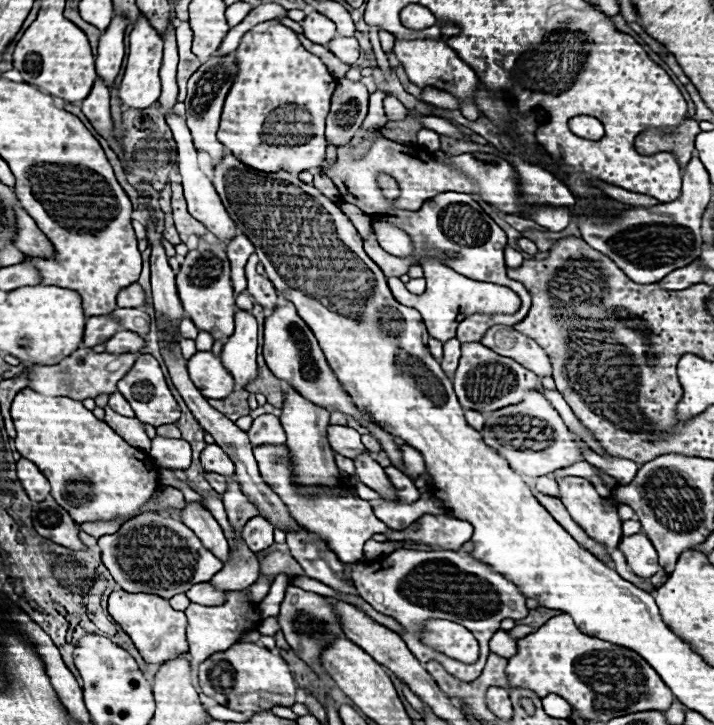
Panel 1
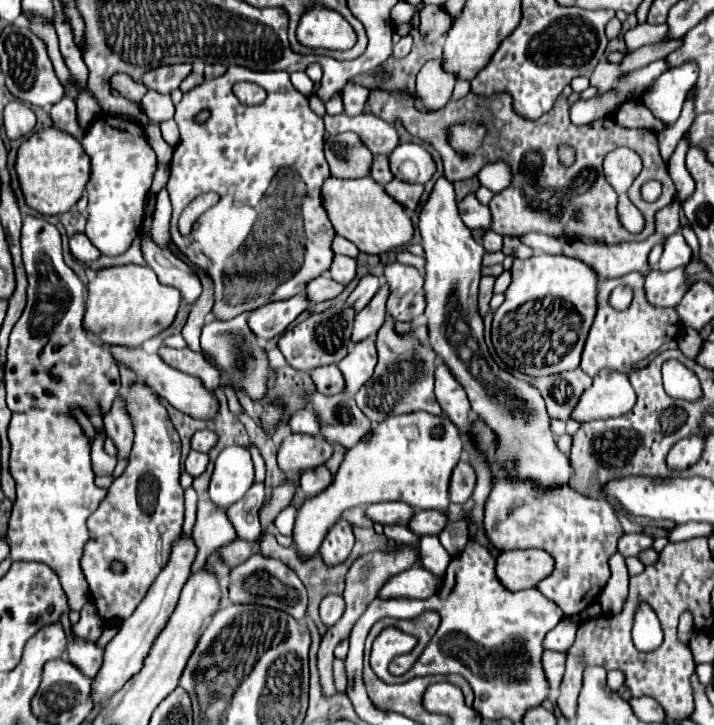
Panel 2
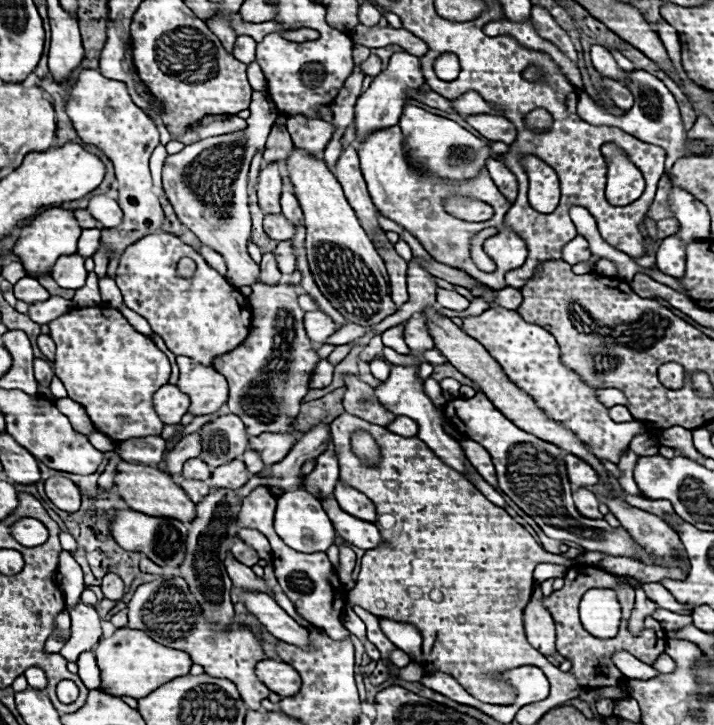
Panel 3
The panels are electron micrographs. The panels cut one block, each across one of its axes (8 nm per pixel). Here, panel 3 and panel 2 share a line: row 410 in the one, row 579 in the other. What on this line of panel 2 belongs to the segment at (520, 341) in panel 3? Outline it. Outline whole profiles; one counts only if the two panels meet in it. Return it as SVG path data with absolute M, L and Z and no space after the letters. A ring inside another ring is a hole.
M494 470L494 488L492 494L486 502L486 514L484 514L484 528L490 538L490 542L498 550L522 550L522 548L542 548L550 552L556 560L554 572L544 578L538 584L538 590L554 600L566 616L576 616L584 612L592 602L598 600L600 592L604 590L608 578L610 578L610 568L608 560L612 554L618 552L618 538L624 534L622 524L618 520L618 514L614 506L604 500L604 498L590 498L580 492L576 492L570 486L564 486L560 490L552 490L548 494L538 494L532 486L530 480L516 480L508 478L506 472Z

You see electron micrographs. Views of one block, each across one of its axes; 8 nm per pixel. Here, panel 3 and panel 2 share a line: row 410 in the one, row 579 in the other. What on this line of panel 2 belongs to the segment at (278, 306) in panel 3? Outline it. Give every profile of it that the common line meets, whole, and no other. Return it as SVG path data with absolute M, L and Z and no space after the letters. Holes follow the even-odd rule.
M254 554L244 564L236 566L232 570L230 586L228 586L228 598L234 604L250 602L250 604L272 606L276 610L288 612L296 620L302 620L304 612L306 612L306 588L300 582L300 578L288 566L284 566L280 560L264 558L262 554Z

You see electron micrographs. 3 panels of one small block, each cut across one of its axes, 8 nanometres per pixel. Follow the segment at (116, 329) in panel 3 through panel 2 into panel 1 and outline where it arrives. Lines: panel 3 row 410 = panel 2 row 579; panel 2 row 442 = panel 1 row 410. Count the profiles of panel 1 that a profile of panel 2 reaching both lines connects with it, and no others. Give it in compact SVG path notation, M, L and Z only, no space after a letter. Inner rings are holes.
M140 354L138 356L132 370L118 382L118 392L122 392L122 396L130 402L136 418L144 424L150 424L150 426L158 428L158 426L164 426L164 424L174 424L180 418L178 402L174 400L166 380L164 380L160 364L150 354Z

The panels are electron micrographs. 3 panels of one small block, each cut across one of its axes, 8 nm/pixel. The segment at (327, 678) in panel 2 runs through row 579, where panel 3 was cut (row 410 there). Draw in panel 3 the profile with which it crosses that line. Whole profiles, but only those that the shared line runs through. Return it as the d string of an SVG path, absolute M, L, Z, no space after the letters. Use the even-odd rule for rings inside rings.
M346 376L346 394L344 394L344 408L348 414L364 418L372 424L378 426L388 426L392 420L396 420L396 416L392 412L388 412L378 400L376 394L372 392L372 386L364 384L362 380L358 380L356 376Z

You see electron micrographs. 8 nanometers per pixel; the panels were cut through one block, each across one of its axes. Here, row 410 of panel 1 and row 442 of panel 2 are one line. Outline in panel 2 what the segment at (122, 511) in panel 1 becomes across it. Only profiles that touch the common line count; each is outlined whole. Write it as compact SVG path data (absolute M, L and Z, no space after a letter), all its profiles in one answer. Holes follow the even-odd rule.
M28 410L20 414L12 414L8 426L8 438L12 444L10 452L10 474L16 482L16 502L10 516L8 540L10 540L10 556L12 560L28 560L28 562L44 562L56 570L65 592L70 598L70 608L82 610L88 602L88 584L84 572L80 572L80 558L84 554L84 546L90 538L86 520L104 500L106 490L94 484L94 470L90 460L90 438L84 434L80 422L70 414L50 414L46 410Z

